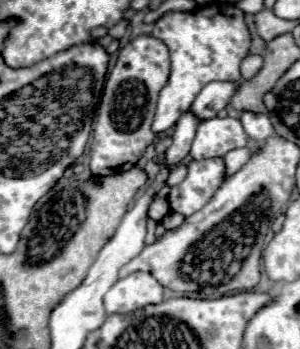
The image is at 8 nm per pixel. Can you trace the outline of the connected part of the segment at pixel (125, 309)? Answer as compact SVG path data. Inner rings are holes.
M131 273L125 279L119 279L105 295L107 313L133 313L143 309L149 303L163 301L163 285L155 281L151 273Z

